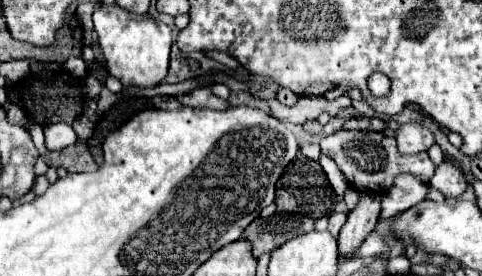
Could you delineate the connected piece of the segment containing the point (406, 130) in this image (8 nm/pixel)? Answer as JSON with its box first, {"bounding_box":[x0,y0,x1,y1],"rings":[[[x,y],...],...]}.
{"bounding_box":[397,124,435,154],"rings":[[[403,124],[397,130],[397,146],[403,154],[427,152],[435,144],[431,130],[423,124]]]}

